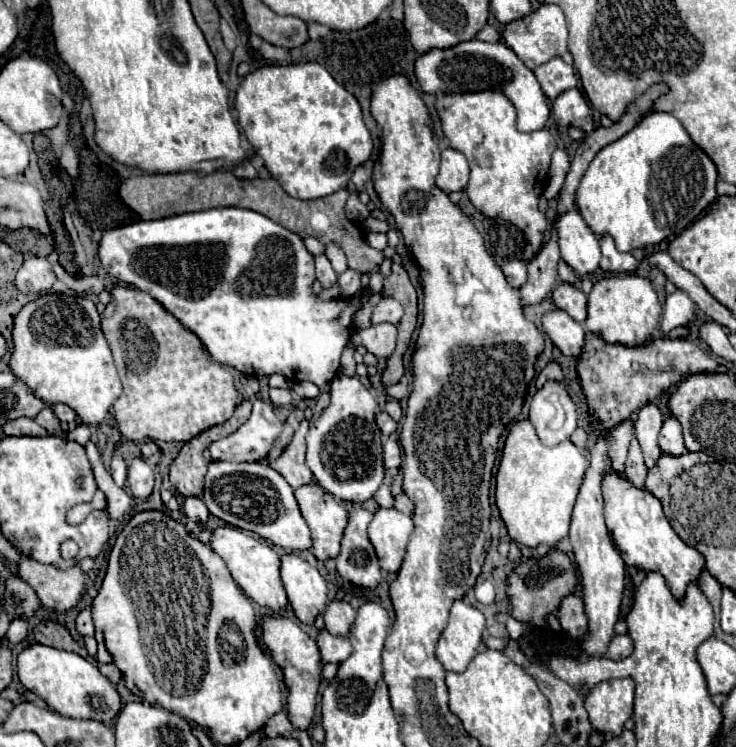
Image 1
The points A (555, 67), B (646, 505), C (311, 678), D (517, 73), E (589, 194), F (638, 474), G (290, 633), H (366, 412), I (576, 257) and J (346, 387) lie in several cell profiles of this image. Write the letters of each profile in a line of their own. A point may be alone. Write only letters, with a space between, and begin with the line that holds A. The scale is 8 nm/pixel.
A
B
C G
D
E
F
H J
I

